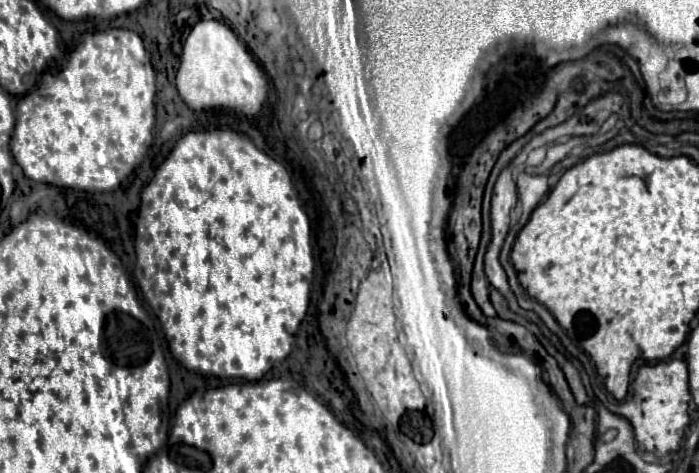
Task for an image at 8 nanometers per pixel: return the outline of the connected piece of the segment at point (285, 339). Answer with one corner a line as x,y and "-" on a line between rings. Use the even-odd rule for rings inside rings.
215,128
203,132
185,132
171,154
157,166
153,180
141,192
141,206
135,222
135,280
163,324
169,350
185,368
213,374
217,378
243,378
261,380
275,362
283,360
293,346
295,332
305,318
309,306
309,286
313,282
314,258
311,246
310,221
297,192
293,190
287,170
271,156
261,152
249,136
243,136
231,128

